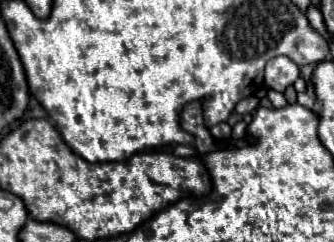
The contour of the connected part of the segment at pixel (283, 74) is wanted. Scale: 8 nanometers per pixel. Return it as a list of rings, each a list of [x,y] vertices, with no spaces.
[[[275,57],[265,67],[265,87],[283,93],[289,85],[295,83],[299,67],[289,57]]]

